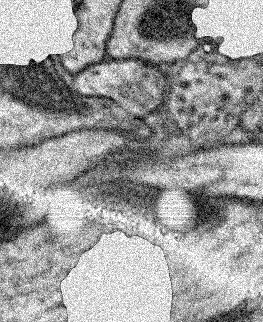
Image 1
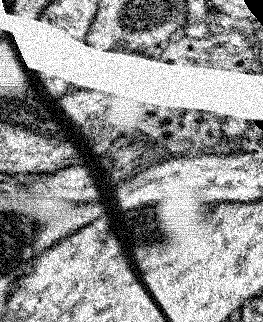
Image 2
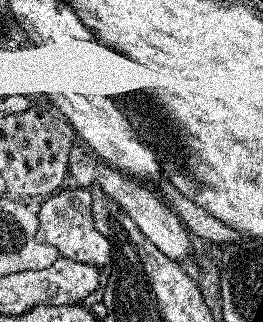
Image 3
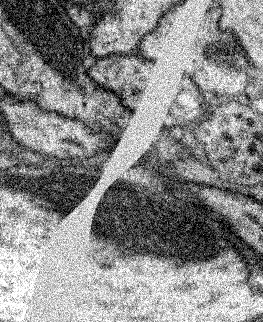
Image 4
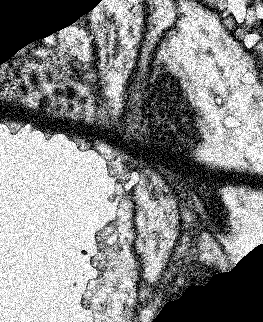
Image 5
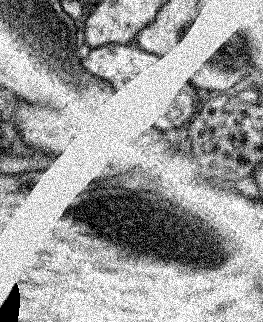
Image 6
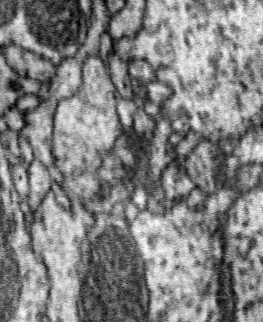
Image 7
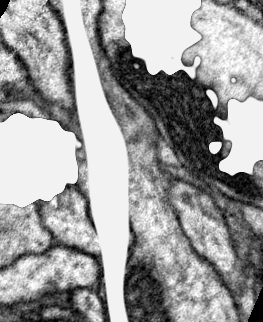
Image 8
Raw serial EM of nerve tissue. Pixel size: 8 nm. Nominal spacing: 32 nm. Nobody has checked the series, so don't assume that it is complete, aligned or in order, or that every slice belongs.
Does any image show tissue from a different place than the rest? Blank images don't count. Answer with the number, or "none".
7

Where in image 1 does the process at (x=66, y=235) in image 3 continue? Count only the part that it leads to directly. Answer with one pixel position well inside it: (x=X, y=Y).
(x=135, y=86)

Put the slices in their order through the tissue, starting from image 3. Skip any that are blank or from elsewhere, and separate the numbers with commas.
3, 2, 1, 6, 4, 5, 8

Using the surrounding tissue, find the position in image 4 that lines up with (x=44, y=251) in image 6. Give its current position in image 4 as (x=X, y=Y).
(x=4, y=225)

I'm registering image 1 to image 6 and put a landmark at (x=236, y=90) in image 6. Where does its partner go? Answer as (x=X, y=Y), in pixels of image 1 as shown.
(x=198, y=55)

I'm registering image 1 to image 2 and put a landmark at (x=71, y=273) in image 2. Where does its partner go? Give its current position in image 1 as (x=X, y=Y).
(x=48, y=256)

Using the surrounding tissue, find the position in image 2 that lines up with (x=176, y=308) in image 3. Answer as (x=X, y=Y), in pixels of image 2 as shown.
(x=19, y=147)

